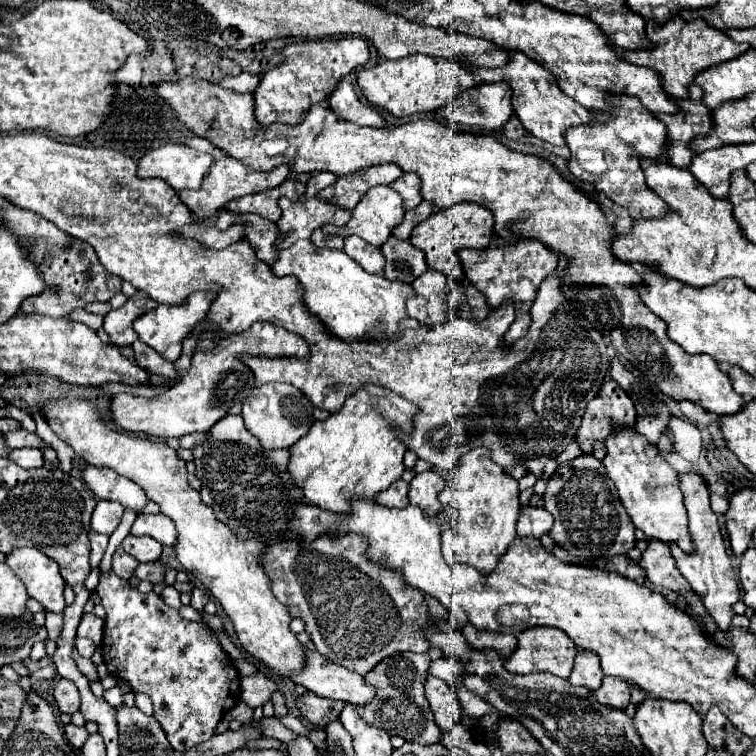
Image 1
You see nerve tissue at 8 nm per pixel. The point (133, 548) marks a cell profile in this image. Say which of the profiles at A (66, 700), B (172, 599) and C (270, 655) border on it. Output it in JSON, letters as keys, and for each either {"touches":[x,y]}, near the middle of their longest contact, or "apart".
{"A":"apart","B":"apart","C":{"touches":[148,536]}}

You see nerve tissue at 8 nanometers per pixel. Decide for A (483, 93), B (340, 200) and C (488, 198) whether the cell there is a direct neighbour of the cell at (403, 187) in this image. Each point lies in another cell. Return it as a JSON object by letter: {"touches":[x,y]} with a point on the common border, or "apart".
{"A":"apart","B":{"touches":[396,179]},"C":{"touches":[420,182]}}

